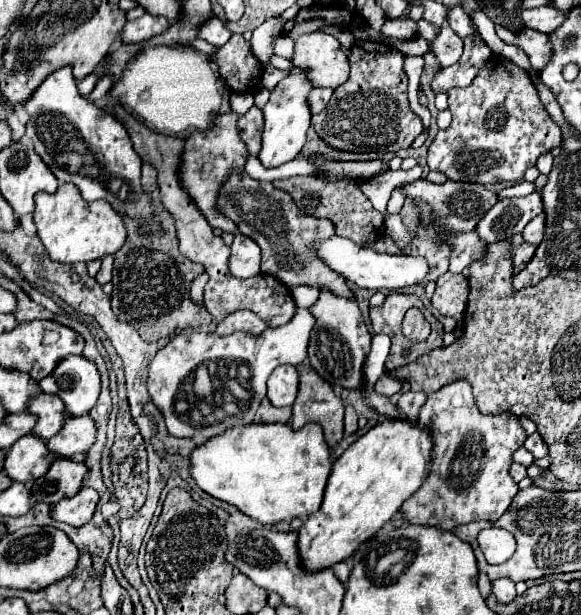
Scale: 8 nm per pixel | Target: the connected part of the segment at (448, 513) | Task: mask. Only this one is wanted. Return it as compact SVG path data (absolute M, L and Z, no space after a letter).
M457 378L427 396L427 402L419 414L419 422L423 426L429 426L433 434L433 470L423 482L423 486L401 506L405 520L411 524L425 524L441 530L453 530L455 526L467 524L473 520L499 518L511 504L513 496L519 492L517 482L509 474L513 454L517 448L523 446L527 438L519 418L511 412L481 414L471 394L471 384L463 378Z

